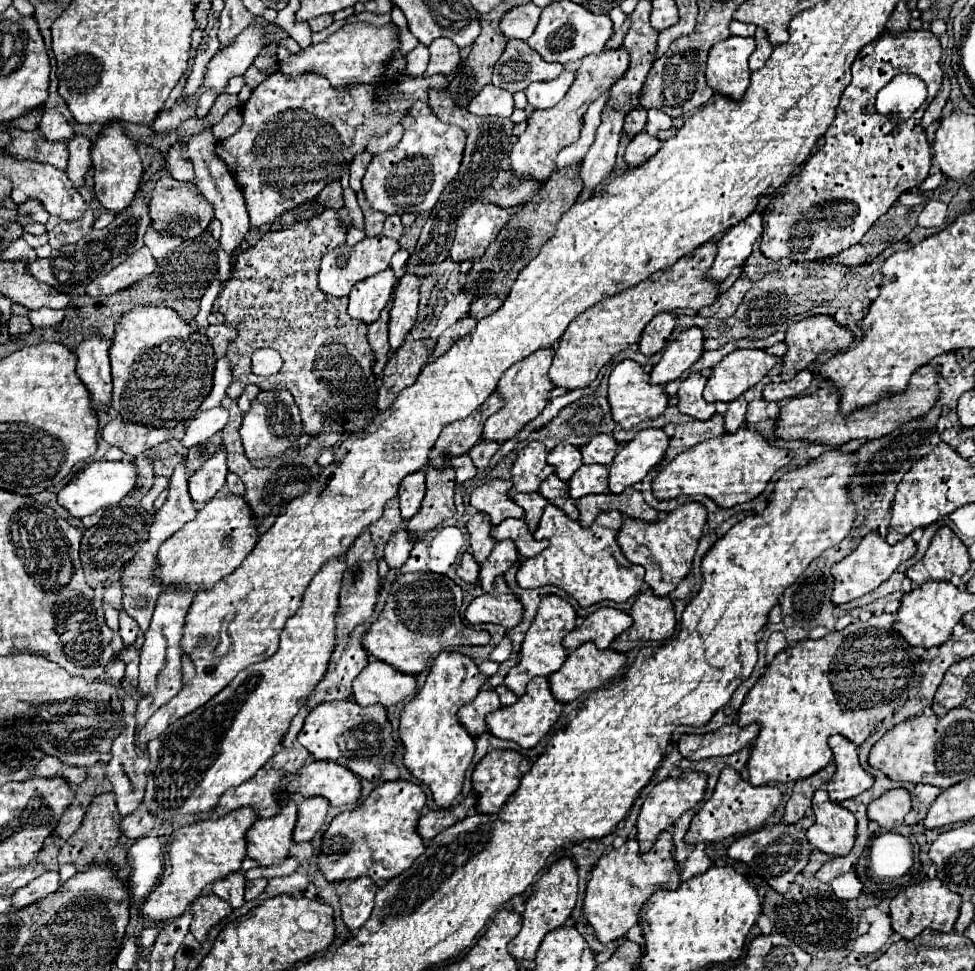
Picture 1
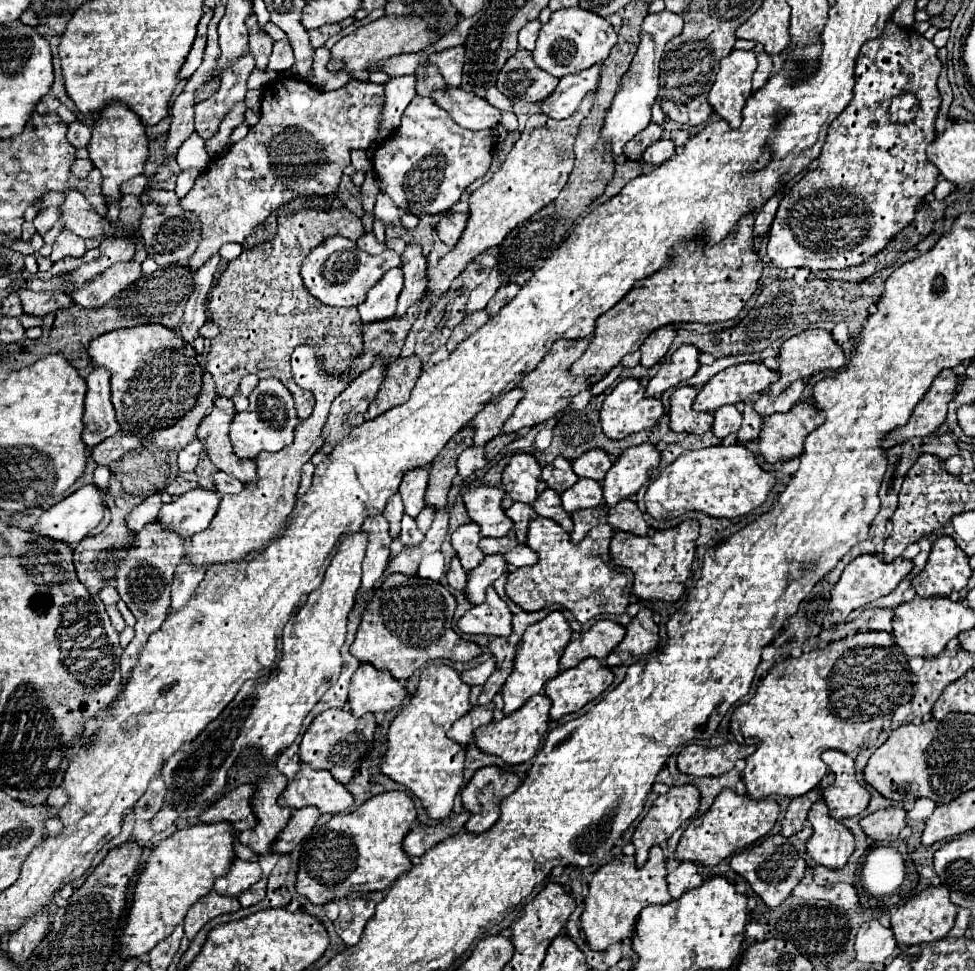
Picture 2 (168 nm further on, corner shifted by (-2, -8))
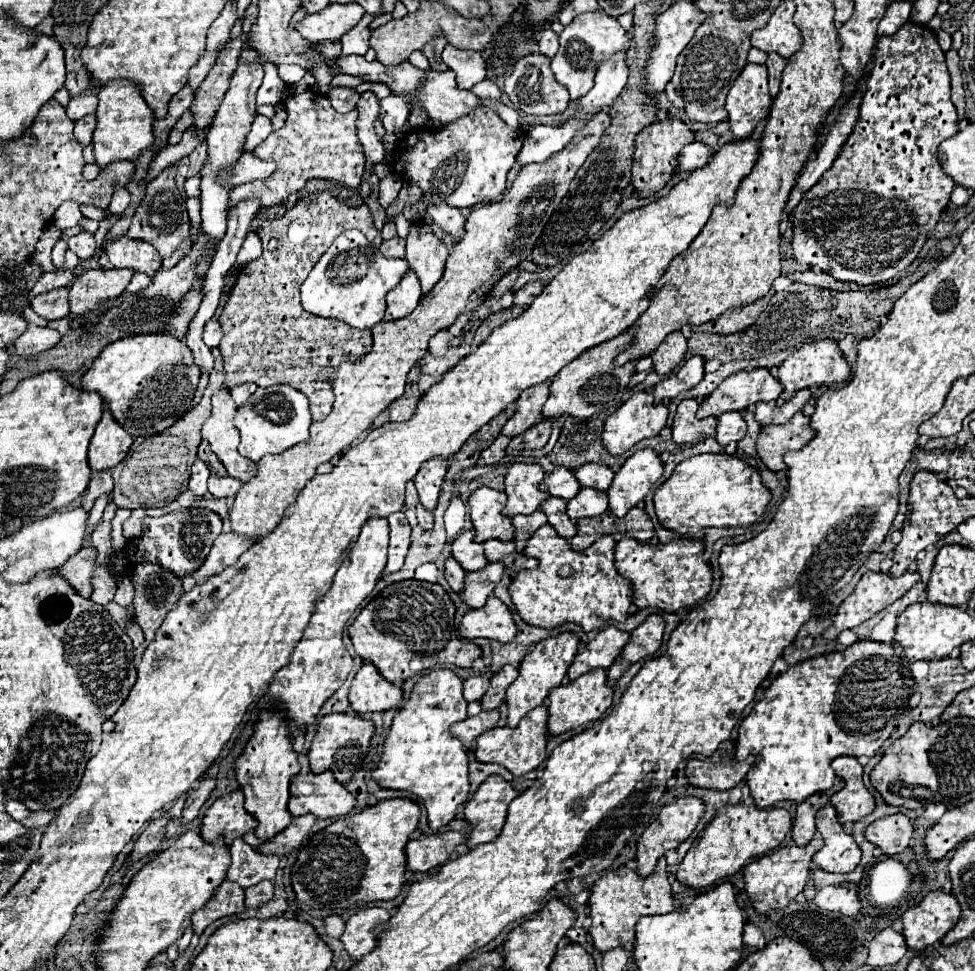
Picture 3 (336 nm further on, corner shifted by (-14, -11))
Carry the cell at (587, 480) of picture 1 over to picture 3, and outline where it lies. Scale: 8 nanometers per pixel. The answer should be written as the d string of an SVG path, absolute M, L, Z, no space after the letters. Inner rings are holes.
M582 487L574 499L568 501L568 515L572 521L578 521L582 517L594 517L602 515L608 509L608 493Z

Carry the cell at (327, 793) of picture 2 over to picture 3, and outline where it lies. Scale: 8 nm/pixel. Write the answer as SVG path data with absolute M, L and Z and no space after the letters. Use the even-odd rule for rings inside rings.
M310 773L308 779L294 779L290 785L288 811L298 815L318 815L318 819L336 819L348 815L356 807L356 797L346 787L334 781L334 773Z

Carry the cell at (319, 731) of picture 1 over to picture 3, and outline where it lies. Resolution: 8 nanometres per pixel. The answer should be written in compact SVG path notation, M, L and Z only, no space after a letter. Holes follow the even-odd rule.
M350 713L324 715L322 721L318 723L316 737L314 737L312 747L308 751L310 769L314 773L332 771L340 783L348 783L354 777L354 773L360 769L360 765L370 749L372 735L374 735L374 721L372 719L364 719L360 715L350 715Z

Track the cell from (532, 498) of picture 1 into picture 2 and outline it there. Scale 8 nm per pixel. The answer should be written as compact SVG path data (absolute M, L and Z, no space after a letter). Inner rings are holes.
M516 502L512 504L508 510L506 510L506 516L514 522L514 534L518 538L520 544L526 542L526 536L528 536L528 524L530 520L536 518L536 512L530 504L522 504L522 502Z

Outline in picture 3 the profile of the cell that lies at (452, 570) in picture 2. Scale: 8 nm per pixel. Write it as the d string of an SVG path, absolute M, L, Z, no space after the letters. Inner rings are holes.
M450 557L444 565L444 571L446 571L446 579L448 579L452 591L460 593L464 587L464 579L466 579L466 571L462 569L462 565L454 557Z

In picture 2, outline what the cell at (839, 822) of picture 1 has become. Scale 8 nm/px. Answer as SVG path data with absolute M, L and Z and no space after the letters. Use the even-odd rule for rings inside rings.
M824 800L812 804L808 820L814 828L814 834L806 844L806 852L820 866L832 870L842 868L854 852L854 836L850 836L850 830L842 822L830 818Z

